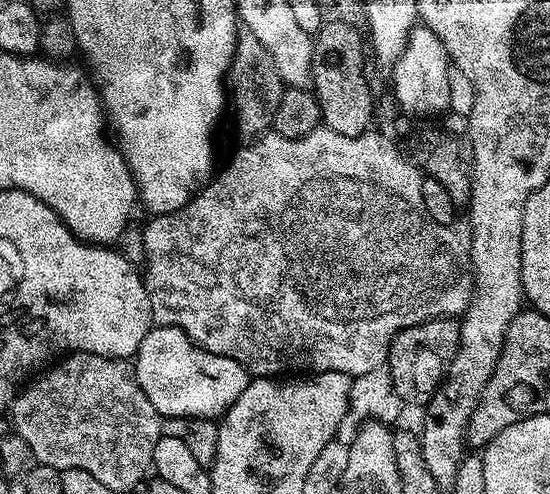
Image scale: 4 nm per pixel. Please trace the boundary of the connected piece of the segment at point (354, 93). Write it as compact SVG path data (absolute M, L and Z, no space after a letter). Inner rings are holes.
M329 20L315 34L310 85L320 105L323 128L338 131L338 135L357 137L369 132L371 125L368 124L374 121L374 100L368 90L368 81L364 78L364 53L366 57L366 41L361 30L340 20Z

